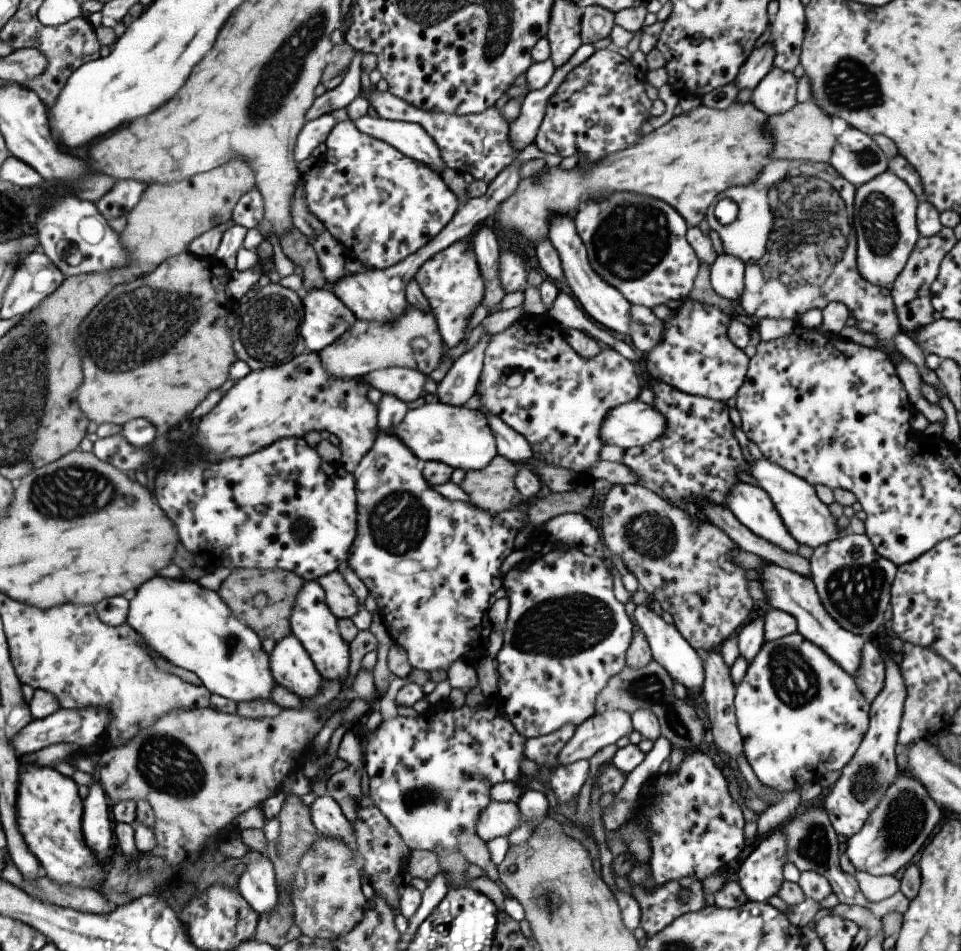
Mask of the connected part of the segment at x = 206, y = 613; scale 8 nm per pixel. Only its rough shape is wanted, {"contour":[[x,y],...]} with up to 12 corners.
{"contour":[[156,575],[129,600],[150,648],[234,702],[271,699],[261,638],[217,591]]}

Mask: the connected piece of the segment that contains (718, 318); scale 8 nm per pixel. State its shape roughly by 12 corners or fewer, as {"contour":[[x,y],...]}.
{"contour":[[684,297],[641,353],[656,380],[725,402],[749,358],[731,316]]}

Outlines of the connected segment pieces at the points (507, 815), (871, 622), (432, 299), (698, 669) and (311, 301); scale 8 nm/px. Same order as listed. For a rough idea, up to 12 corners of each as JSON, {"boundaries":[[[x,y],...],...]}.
{"boundaries":[[[492,800],[475,832],[486,842],[507,837],[519,821],[517,803]],[[865,534],[816,547],[810,578],[842,628],[875,640],[898,566]],[[457,240],[414,279],[445,349],[467,334],[485,282],[473,246]],[[638,605],[636,629],[653,659],[687,692],[702,690],[701,656],[649,605]],[[330,288],[309,290],[301,335],[319,353],[357,321]]]}

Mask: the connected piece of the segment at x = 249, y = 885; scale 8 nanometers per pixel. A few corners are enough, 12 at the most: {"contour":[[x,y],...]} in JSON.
{"contour":[[249,851],[238,891],[259,915],[279,902],[270,857]]}

